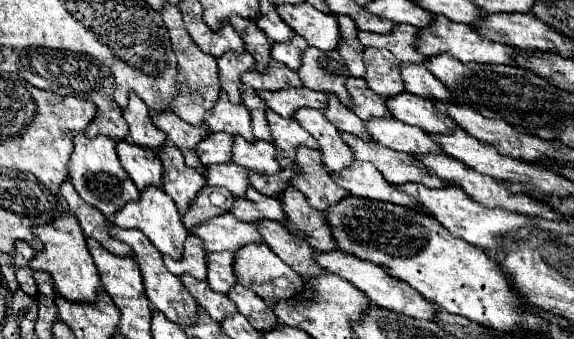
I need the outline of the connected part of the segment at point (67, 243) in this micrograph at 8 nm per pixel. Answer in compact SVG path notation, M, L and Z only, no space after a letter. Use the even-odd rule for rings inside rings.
M63 214L45 226L35 226L33 234L39 236L45 248L33 256L29 268L49 272L53 278L53 288L71 302L93 302L101 282L77 218L73 214Z

